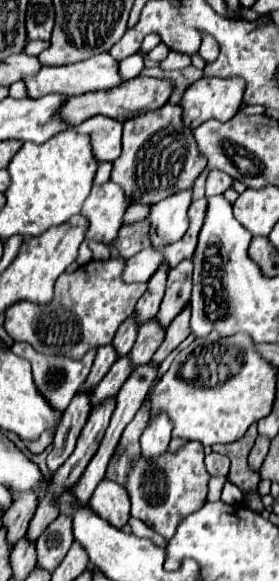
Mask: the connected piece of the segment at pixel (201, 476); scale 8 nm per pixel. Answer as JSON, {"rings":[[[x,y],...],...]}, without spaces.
{"rings":[[[190,441],[176,453],[166,451],[160,459],[138,457],[126,475],[124,487],[132,501],[132,517],[150,525],[168,541],[176,533],[178,523],[186,515],[202,509],[202,505],[206,503],[208,481],[210,475],[204,467],[204,449],[200,447],[200,443]]]}

